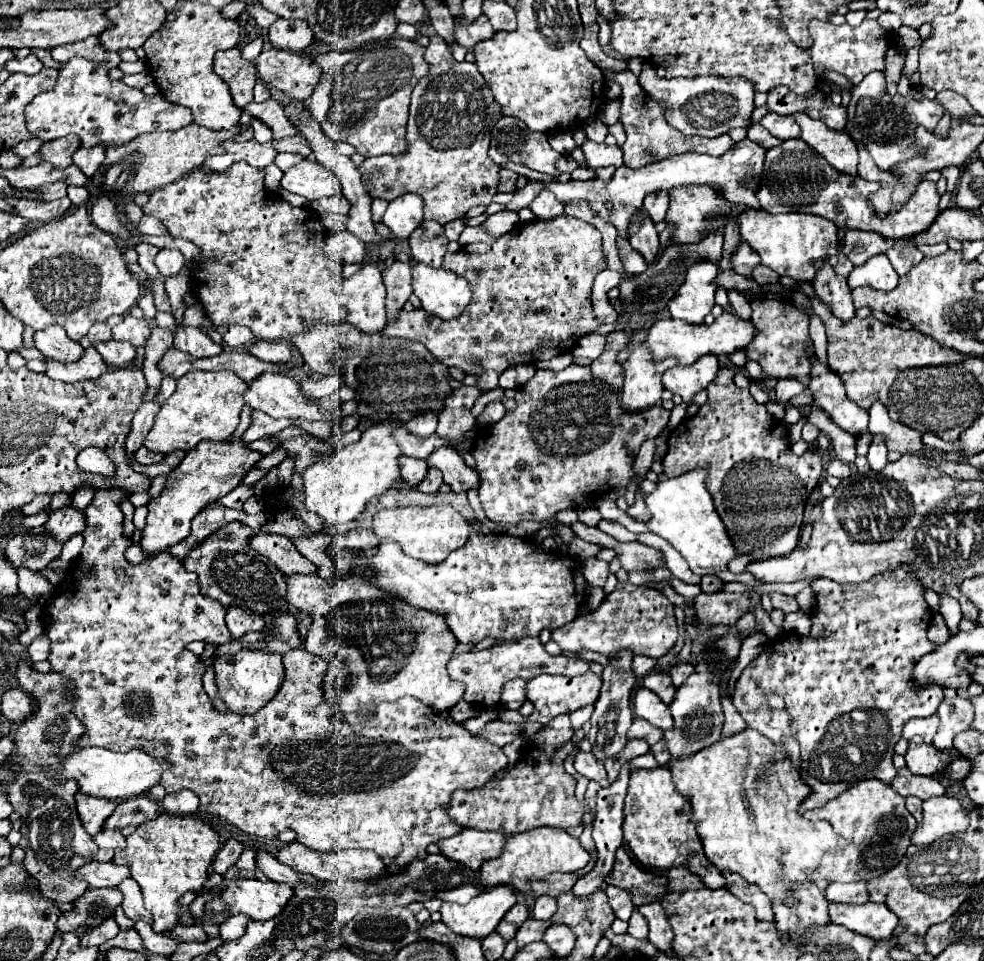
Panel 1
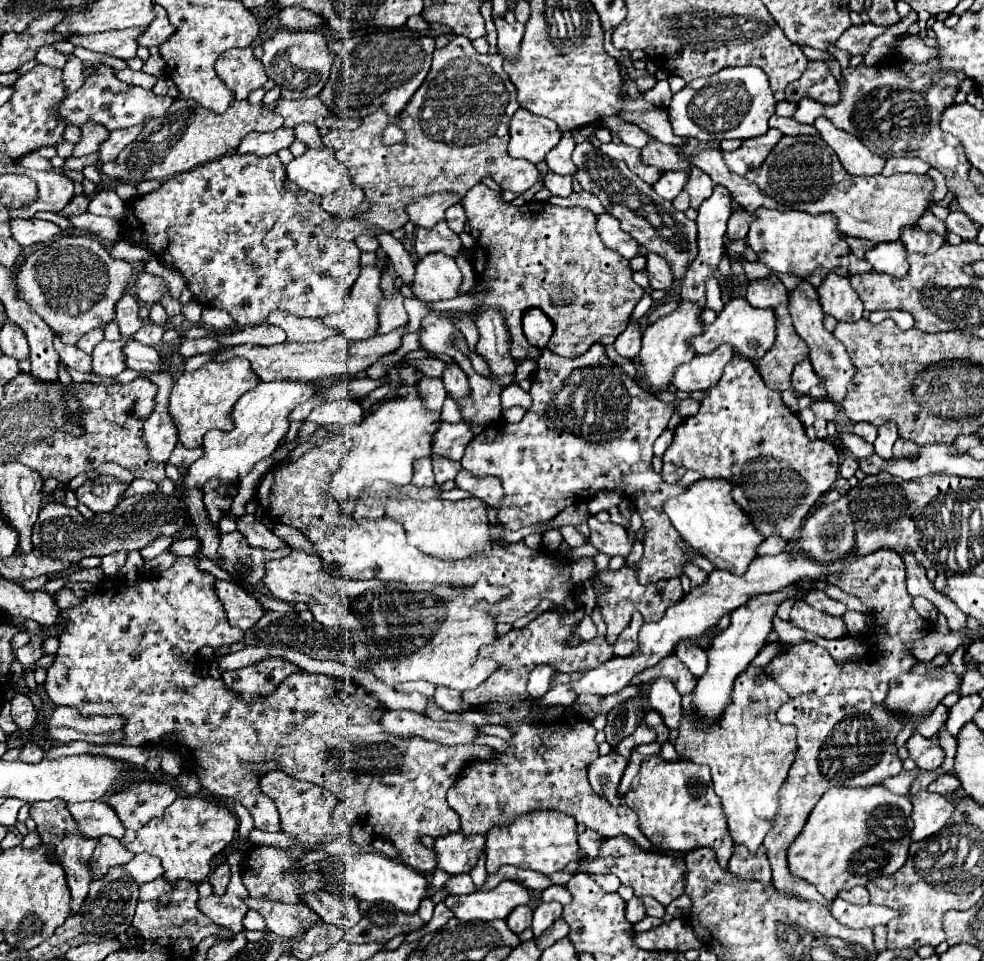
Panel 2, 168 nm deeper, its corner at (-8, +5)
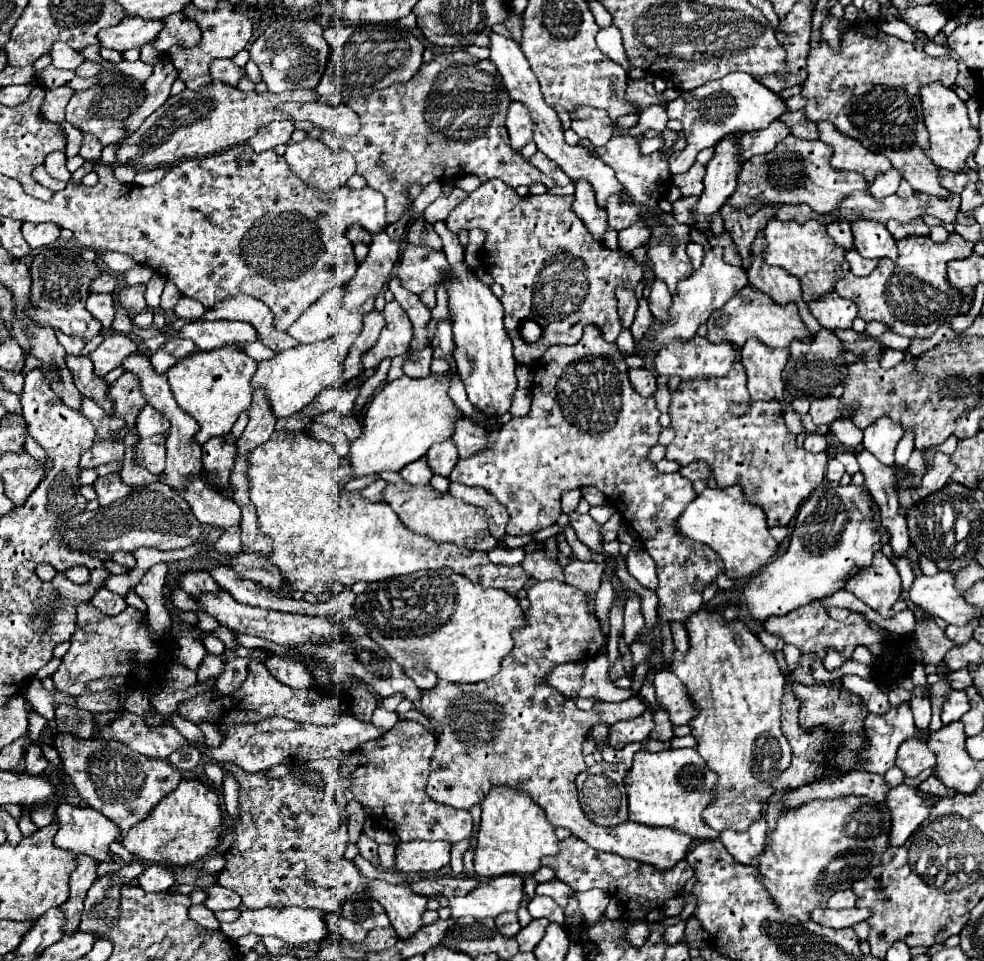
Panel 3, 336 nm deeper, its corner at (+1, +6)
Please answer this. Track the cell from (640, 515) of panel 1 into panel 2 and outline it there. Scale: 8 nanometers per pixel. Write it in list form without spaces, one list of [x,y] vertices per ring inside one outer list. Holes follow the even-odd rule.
[[[594,343],[592,349],[574,359],[558,357],[544,349],[538,359],[538,371],[532,375],[530,393],[534,397],[534,405],[520,423],[506,423],[504,419],[494,421],[472,439],[462,459],[462,467],[474,477],[492,475],[500,479],[504,487],[504,505],[498,511],[500,525],[510,531],[518,531],[520,527],[546,523],[554,519],[564,507],[578,501],[588,501],[602,489],[618,491],[628,495],[634,505],[640,505],[640,517],[646,527],[644,555],[636,565],[638,581],[648,585],[672,577],[682,577],[682,569],[686,563],[690,563],[692,557],[686,551],[692,547],[672,529],[672,523],[662,505],[668,501],[668,497],[676,497],[688,487],[670,485],[662,479],[660,473],[654,473],[652,469],[652,445],[666,429],[674,413],[674,405],[670,407],[668,403],[638,387],[634,379],[622,371],[622,367],[608,359],[604,345],[600,343]]]

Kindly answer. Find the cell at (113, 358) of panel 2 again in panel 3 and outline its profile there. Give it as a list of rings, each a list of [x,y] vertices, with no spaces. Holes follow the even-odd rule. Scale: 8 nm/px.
[[[113,334],[113,336],[107,336],[97,346],[97,350],[93,350],[89,354],[89,358],[95,364],[95,374],[105,376],[107,372],[111,372],[117,366],[121,366],[121,360],[125,356],[129,356],[131,352],[135,352],[135,350],[137,350],[137,344],[129,336]]]

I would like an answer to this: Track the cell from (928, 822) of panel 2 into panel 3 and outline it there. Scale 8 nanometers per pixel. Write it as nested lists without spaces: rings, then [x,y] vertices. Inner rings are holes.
[[[899,784],[889,790],[887,806],[891,808],[891,846],[901,846],[927,820],[931,804],[927,804],[917,788]]]

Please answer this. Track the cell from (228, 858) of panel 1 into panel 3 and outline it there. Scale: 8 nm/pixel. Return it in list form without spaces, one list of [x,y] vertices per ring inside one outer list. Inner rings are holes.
[[[213,884],[207,888],[207,898],[203,902],[209,910],[217,912],[217,910],[229,910],[229,908],[237,908],[241,904],[239,894],[223,888],[221,884]]]

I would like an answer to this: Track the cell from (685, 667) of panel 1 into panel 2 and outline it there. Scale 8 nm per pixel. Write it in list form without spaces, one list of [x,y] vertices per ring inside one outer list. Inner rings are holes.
[[[680,641],[680,645],[676,645],[676,655],[694,675],[704,675],[708,667],[708,657],[704,647],[700,647],[694,641]]]

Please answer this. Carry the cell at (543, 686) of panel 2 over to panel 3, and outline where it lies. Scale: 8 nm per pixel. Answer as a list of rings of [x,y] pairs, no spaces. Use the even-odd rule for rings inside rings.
[[[559,664],[555,666],[545,682],[557,690],[561,690],[567,698],[575,698],[575,694],[581,688],[581,674],[583,674],[583,664]]]

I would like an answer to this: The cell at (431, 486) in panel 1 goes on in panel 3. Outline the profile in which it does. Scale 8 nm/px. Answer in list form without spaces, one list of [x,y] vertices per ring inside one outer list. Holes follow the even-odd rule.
[[[451,440],[433,444],[425,458],[427,458],[427,464],[433,470],[433,474],[439,474],[439,476],[449,476],[459,460],[457,452],[455,452],[455,444],[451,444]]]

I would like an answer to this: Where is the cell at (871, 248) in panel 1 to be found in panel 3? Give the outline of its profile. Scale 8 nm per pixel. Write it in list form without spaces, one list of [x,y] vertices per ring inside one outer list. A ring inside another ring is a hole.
[[[847,220],[829,222],[829,224],[827,224],[827,232],[829,232],[829,236],[835,240],[837,246],[841,246],[843,250],[853,250],[853,232],[851,232],[851,222],[847,222]]]

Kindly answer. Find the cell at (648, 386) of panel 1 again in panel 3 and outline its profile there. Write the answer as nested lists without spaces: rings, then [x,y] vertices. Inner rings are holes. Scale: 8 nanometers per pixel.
[[[713,248],[711,252],[705,254],[701,268],[695,270],[685,282],[677,284],[677,294],[673,296],[673,304],[669,308],[669,320],[649,334],[649,344],[655,350],[661,350],[663,346],[675,340],[691,340],[697,334],[697,328],[705,324],[717,308],[721,308],[731,296],[735,296],[735,292],[739,292],[747,284],[749,282],[745,268],[723,262],[723,250]]]

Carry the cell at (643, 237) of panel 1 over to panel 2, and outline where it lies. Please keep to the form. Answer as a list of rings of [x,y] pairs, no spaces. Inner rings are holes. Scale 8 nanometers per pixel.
[[[648,253],[648,277],[650,277],[650,285],[652,289],[660,289],[660,291],[670,291],[672,285],[674,285],[674,277],[672,277],[672,271],[670,271],[670,265],[664,261],[664,257],[660,255],[654,255],[654,253]]]

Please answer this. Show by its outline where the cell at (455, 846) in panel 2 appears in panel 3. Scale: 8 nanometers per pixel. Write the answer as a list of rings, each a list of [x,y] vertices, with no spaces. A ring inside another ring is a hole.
[[[415,840],[397,846],[395,870],[399,872],[437,872],[451,860],[451,842]]]

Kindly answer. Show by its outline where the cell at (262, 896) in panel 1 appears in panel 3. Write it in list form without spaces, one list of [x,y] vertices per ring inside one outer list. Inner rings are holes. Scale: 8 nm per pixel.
[[[261,908],[261,910],[243,910],[239,920],[233,924],[221,926],[223,934],[229,938],[239,938],[245,934],[257,934],[257,936],[277,936],[285,940],[287,944],[305,944],[305,942],[321,942],[329,928],[325,922],[325,914],[319,910],[307,910],[307,908]]]

